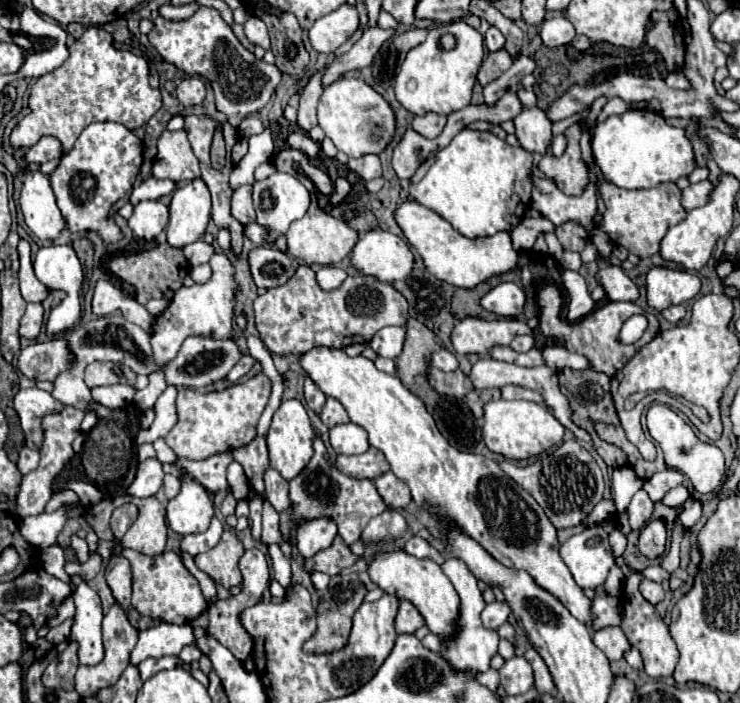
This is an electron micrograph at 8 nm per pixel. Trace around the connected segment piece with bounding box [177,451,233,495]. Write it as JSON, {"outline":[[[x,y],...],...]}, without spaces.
{"outline":[[[219,453],[203,461],[189,461],[189,459],[177,459],[177,467],[183,467],[191,477],[195,477],[211,495],[217,491],[229,489],[227,483],[227,465],[233,461],[233,455]]]}

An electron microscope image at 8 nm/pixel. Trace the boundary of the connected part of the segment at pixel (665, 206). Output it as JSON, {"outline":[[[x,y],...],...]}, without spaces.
{"outline":[[[603,181],[601,197],[605,201],[605,215],[601,221],[601,229],[611,237],[613,243],[623,245],[629,253],[639,257],[651,257],[657,253],[657,241],[667,233],[671,225],[677,225],[685,219],[687,211],[681,207],[681,189],[675,183],[661,183],[653,189],[637,189],[627,191],[617,185]]]}

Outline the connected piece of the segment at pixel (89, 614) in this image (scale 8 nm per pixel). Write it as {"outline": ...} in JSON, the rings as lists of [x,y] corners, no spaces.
{"outline":[[[79,583],[75,593],[75,617],[71,625],[69,639],[79,645],[79,663],[81,665],[97,665],[103,659],[103,643],[101,643],[101,599],[99,595],[87,585]]]}

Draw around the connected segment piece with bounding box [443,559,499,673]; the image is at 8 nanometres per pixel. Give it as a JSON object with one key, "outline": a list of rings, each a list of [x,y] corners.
{"outline":[[[447,559],[443,563],[443,573],[451,579],[455,591],[459,593],[461,597],[461,633],[447,641],[443,645],[443,657],[449,659],[449,663],[455,667],[455,669],[461,669],[461,671],[467,671],[467,673],[477,673],[477,671],[487,671],[489,669],[489,661],[491,657],[498,651],[499,635],[493,629],[485,628],[480,620],[481,611],[485,607],[485,601],[483,601],[483,595],[477,587],[477,577],[469,571],[469,567],[461,561],[461,559]]]}

